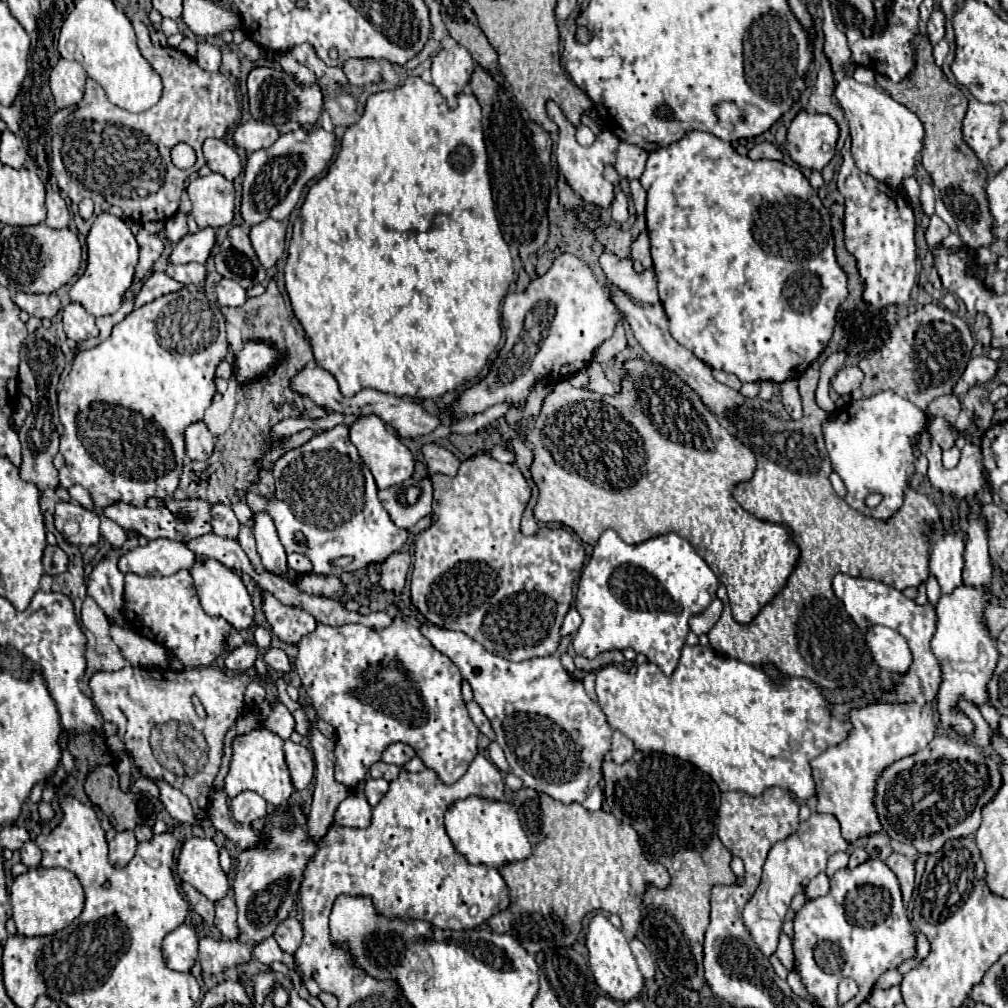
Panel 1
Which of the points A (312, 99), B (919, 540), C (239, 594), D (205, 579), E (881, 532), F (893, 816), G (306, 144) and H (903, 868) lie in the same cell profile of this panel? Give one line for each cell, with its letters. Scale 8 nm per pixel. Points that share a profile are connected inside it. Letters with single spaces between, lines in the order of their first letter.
A
B E
C D
F
G
H

